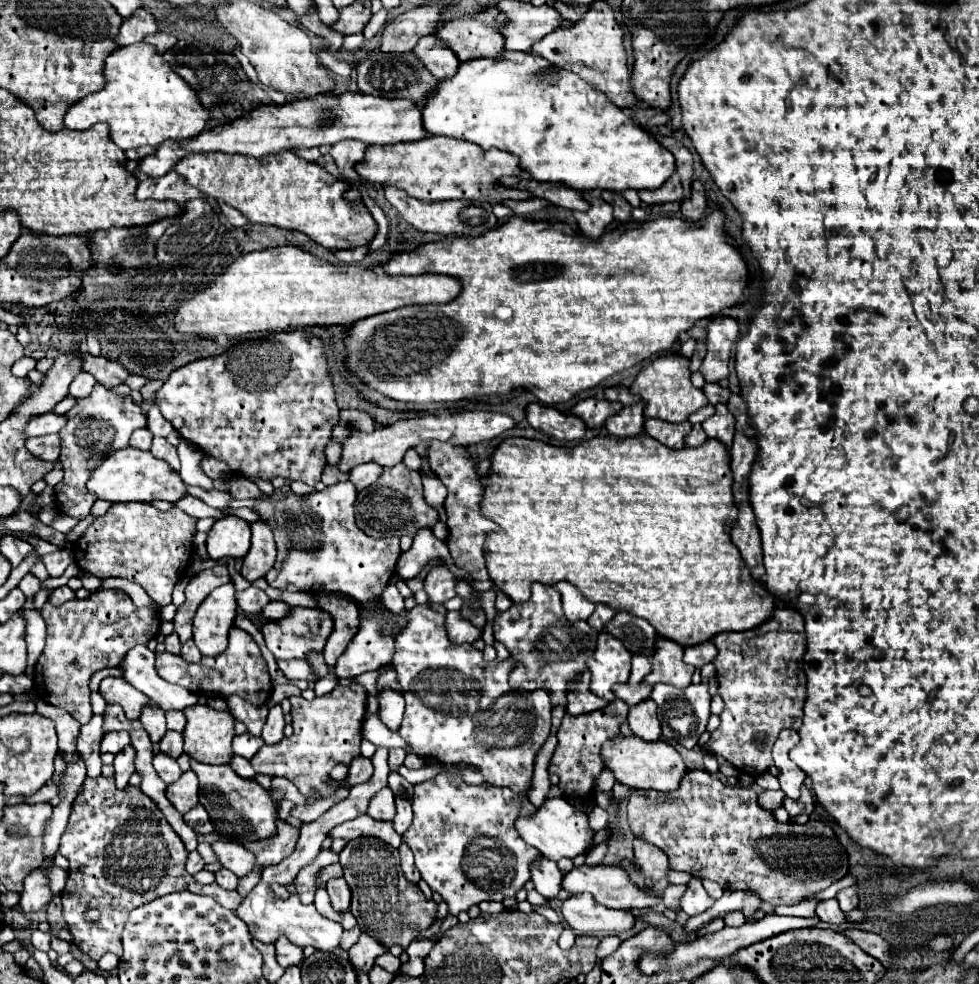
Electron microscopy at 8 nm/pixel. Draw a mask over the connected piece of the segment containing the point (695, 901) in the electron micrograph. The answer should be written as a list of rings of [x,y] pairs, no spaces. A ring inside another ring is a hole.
[[[691,879],[687,891],[681,897],[681,909],[687,915],[699,915],[705,909],[709,909],[713,905],[713,899],[707,895],[707,891],[701,885],[701,879]]]

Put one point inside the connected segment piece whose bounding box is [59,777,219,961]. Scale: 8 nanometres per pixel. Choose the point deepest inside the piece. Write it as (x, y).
(117, 841)

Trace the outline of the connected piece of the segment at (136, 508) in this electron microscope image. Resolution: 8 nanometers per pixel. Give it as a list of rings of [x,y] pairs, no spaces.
[[[113,503],[109,511],[89,525],[87,533],[75,543],[75,553],[83,559],[83,563],[77,565],[81,571],[99,579],[129,579],[141,585],[161,607],[169,605],[173,585],[183,577],[191,559],[195,521],[197,519],[177,507],[159,511],[151,503]]]

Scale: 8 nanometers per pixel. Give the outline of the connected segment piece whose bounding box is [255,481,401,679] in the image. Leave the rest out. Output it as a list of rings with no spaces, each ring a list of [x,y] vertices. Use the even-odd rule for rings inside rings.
[[[345,481],[325,487],[323,491],[309,493],[303,505],[295,511],[283,509],[291,505],[285,505],[287,501],[277,501],[277,491],[271,495],[271,499],[259,499],[259,505],[255,507],[261,517],[269,517],[269,523],[275,531],[277,561],[273,569],[265,575],[271,587],[285,591],[343,593],[363,607],[359,631],[333,667],[325,663],[323,653],[313,651],[307,655],[307,663],[311,671],[317,675],[317,679],[323,679],[327,673],[335,673],[339,679],[357,677],[365,671],[373,671],[383,667],[385,663],[391,663],[395,655],[395,637],[383,635],[383,627],[395,621],[395,615],[387,607],[383,607],[383,591],[389,585],[389,579],[395,573],[395,563],[401,555],[399,537],[373,539],[367,533],[363,533],[357,527],[353,515],[355,493],[355,485],[351,481]],[[301,533],[309,533],[319,541],[313,547],[307,547],[297,537]]]

